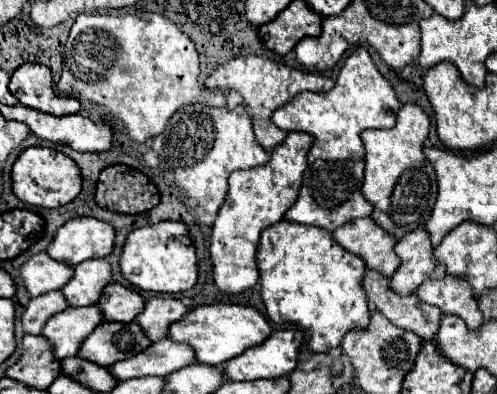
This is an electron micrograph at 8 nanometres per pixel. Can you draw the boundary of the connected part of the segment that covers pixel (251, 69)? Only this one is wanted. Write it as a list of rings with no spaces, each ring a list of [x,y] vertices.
[[[247,55],[247,57],[237,57],[235,61],[223,63],[219,65],[207,79],[205,79],[205,87],[209,91],[221,89],[221,91],[237,91],[243,97],[243,105],[249,109],[251,117],[253,117],[253,129],[255,129],[255,137],[257,143],[265,149],[265,151],[273,151],[273,147],[277,143],[283,143],[283,139],[287,137],[285,131],[277,129],[271,123],[271,113],[279,107],[283,107],[285,103],[289,103],[297,93],[301,91],[329,91],[333,89],[333,79],[317,75],[317,73],[307,73],[307,71],[297,71],[291,67],[285,67],[283,63],[265,59],[265,57],[257,57],[257,55]]]

